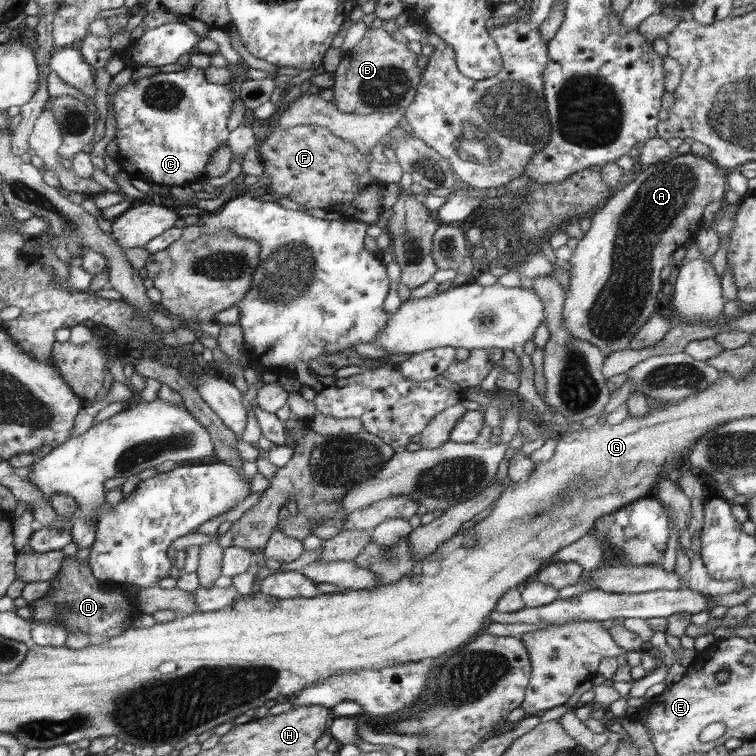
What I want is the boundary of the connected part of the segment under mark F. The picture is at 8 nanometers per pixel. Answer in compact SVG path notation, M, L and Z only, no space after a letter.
M303 124L285 130L275 130L268 136L266 142L259 144L256 149L260 169L264 169L269 179L269 185L264 186L262 192L284 194L284 197L291 198L306 208L322 208L330 213L338 212L348 221L376 224L384 212L382 188L385 184L370 174L368 158L356 146L337 138L325 126Z

